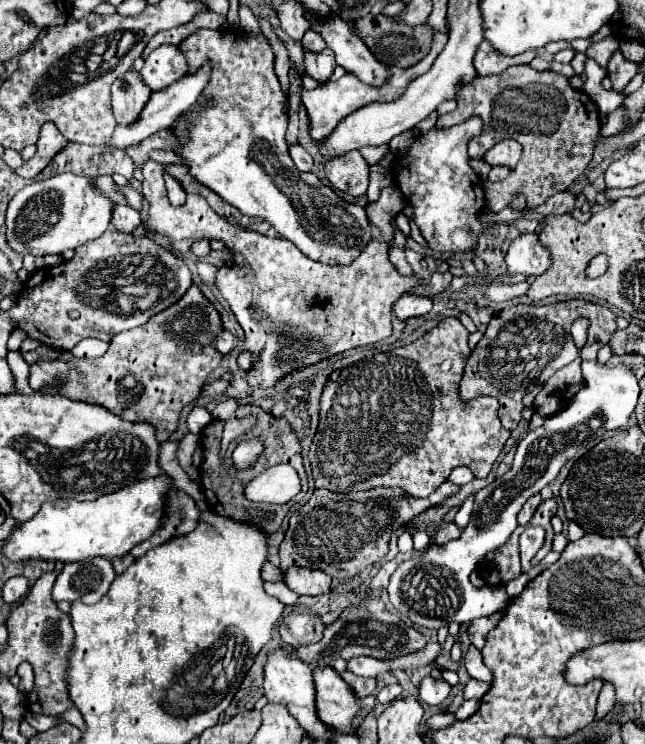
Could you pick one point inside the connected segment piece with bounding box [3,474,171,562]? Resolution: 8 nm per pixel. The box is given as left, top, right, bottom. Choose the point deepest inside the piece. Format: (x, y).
(65, 530)

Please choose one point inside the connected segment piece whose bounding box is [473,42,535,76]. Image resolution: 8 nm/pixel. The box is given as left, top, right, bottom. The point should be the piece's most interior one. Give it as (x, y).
(486, 62)

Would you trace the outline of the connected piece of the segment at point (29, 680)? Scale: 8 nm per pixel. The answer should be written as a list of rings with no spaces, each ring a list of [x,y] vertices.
[[[21,662],[17,674],[19,674],[19,678],[21,678],[19,690],[21,690],[21,692],[29,692],[29,690],[33,688],[33,670],[31,670],[31,664],[29,664],[29,662]]]

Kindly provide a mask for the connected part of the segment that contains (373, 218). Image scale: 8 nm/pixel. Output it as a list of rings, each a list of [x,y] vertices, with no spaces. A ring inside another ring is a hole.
[[[395,186],[385,188],[381,192],[381,198],[375,204],[367,204],[365,206],[367,216],[369,216],[369,222],[381,230],[387,246],[393,244],[393,226],[391,226],[391,220],[403,208],[405,208],[405,200],[403,200],[401,192]]]

